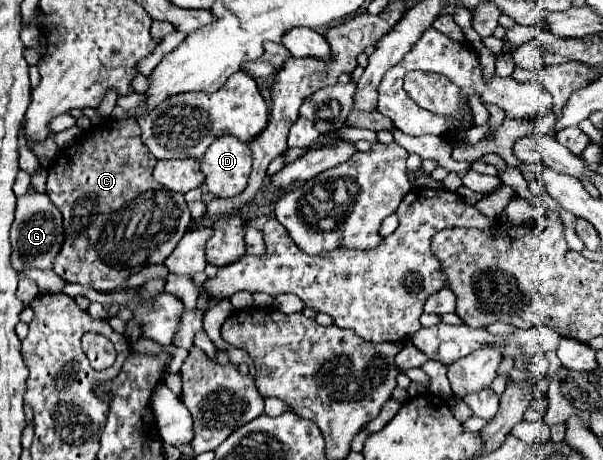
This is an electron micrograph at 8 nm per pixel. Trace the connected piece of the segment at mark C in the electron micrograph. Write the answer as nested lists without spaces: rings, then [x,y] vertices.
[[[108,120],[102,126],[90,128],[72,146],[68,146],[48,170],[46,194],[64,214],[64,246],[54,260],[54,272],[66,282],[78,282],[86,288],[114,292],[146,264],[164,262],[192,220],[184,194],[166,190],[166,186],[154,182],[152,168],[156,158],[146,150],[140,138],[136,120]]]

